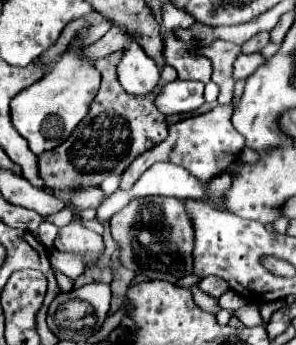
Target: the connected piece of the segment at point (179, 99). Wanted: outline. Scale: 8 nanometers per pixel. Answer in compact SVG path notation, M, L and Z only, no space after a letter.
M182 79L164 83L154 103L164 115L196 111L204 103L204 83Z

